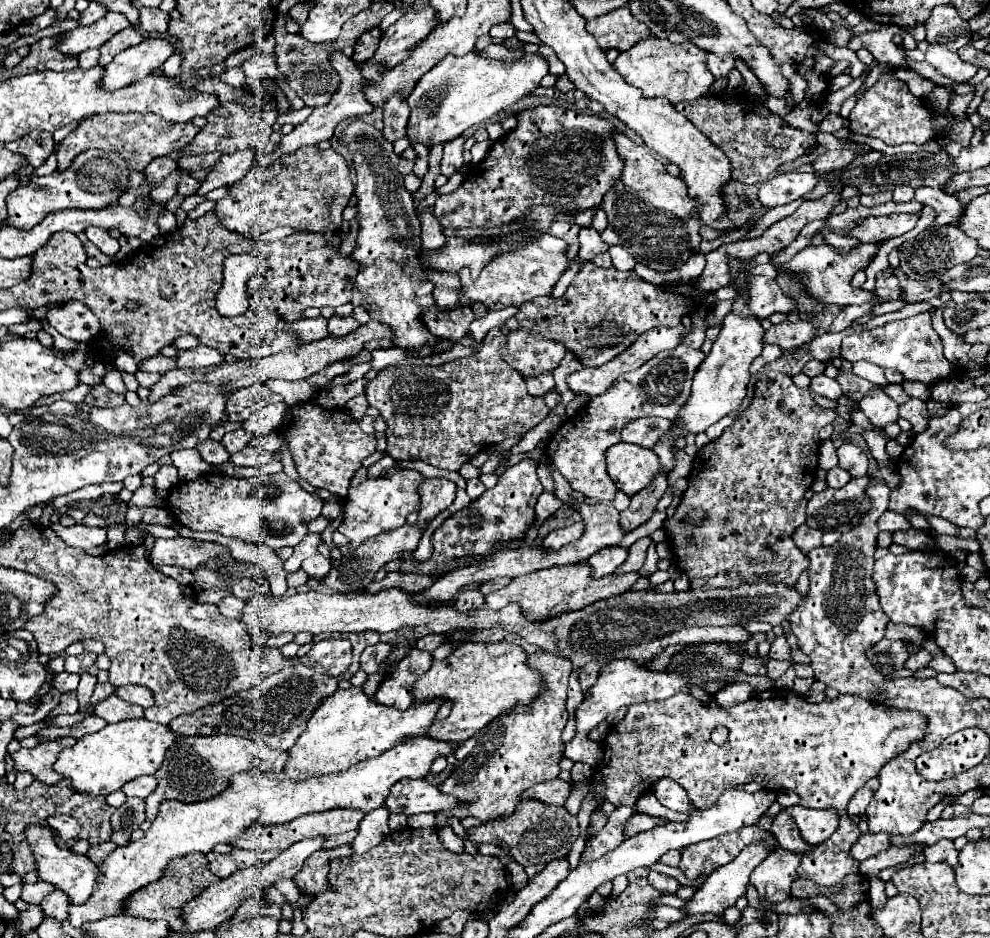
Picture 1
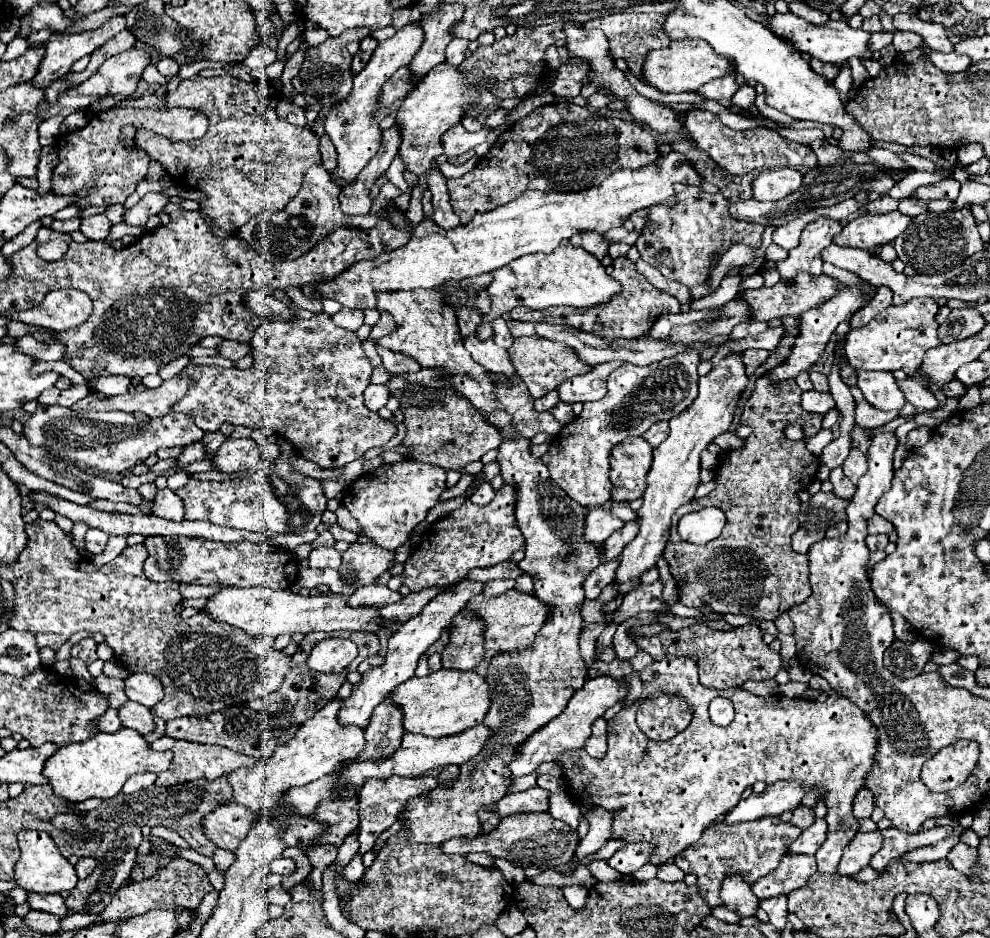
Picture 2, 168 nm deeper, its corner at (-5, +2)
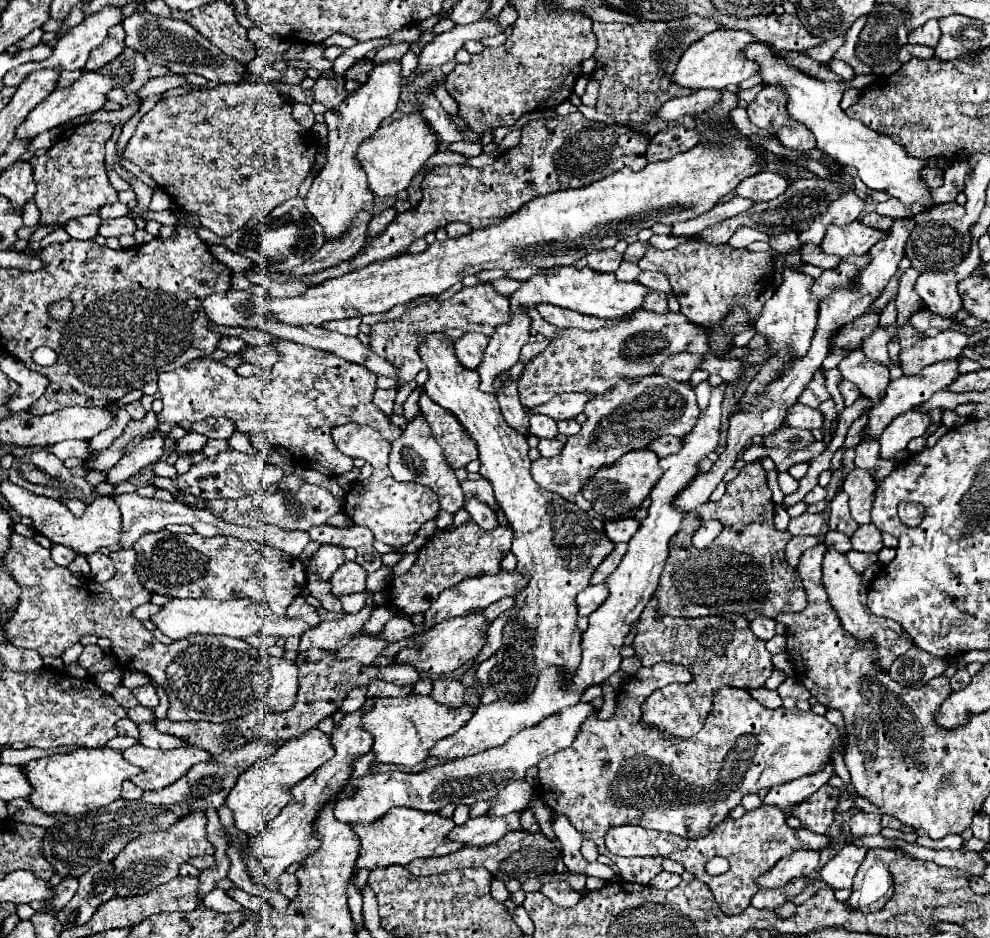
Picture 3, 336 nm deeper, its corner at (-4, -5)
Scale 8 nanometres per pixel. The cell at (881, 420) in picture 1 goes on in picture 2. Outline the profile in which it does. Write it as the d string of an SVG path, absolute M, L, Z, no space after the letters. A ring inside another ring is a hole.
M855 370L857 386L861 388L865 400L879 410L897 410L903 408L905 396L899 390L891 372L871 372L871 370Z

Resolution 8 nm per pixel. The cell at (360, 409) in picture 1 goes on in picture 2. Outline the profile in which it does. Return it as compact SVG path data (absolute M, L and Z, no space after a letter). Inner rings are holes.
M369 386L367 390L365 390L365 406L369 408L369 410L379 410L379 408L383 408L385 404L387 404L387 400L389 400L389 388L387 386Z

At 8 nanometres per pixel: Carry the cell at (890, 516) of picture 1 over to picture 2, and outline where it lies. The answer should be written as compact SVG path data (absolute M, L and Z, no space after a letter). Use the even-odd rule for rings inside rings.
M873 514L869 524L867 524L867 530L869 530L869 534L889 534L893 530L893 524L889 520L879 518L877 514Z

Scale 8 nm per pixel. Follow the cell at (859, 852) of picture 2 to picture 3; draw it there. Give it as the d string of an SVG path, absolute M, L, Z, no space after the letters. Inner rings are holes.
M846 843L836 857L832 857L820 871L822 879L834 889L848 889L852 887L852 879L866 857L866 847L854 847L854 843Z

